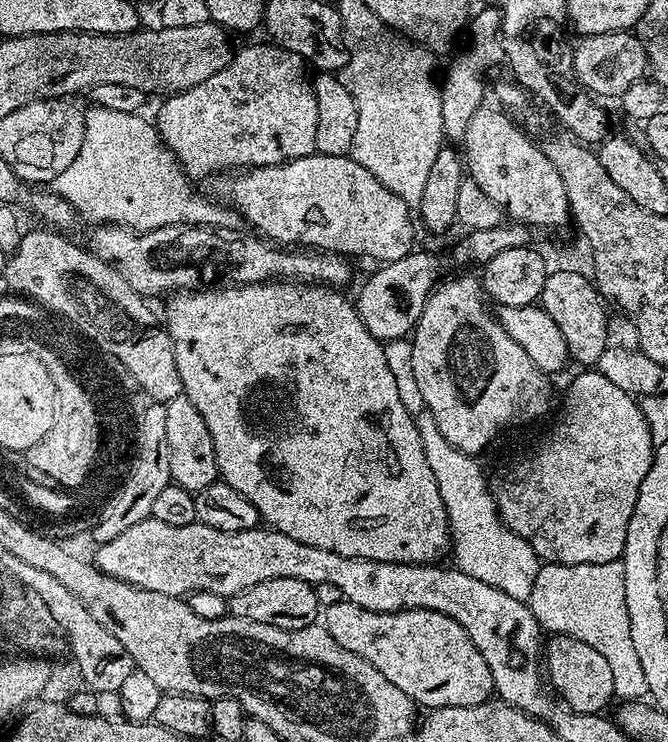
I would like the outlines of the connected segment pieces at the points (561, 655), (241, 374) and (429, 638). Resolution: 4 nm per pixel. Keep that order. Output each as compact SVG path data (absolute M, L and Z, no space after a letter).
M553 635L552 640L547 641L542 652L542 664L546 669L546 679L553 692L560 699L565 700L575 712L582 714L603 713L604 707L614 700L614 674L610 674L610 665L606 658L586 646L586 642L578 642L578 638Z
M311 282L209 286L194 292L175 293L169 299L172 301L168 304L166 327L174 346L178 372L182 374L183 395L198 406L198 412L210 430L219 479L234 486L242 498L250 498L267 527L275 528L298 542L306 542L306 546L318 546L318 550L330 550L346 558L370 558L399 564L443 561L443 556L447 557L450 552L452 533L448 530L448 515L442 494L438 494L438 482L434 482L434 474L426 463L426 450L422 450L418 426L413 413L408 412L398 398L398 386L386 363L384 344L366 330L356 312L355 303L347 300L344 294L331 286Z
M344 599L323 609L322 623L338 646L350 650L350 654L358 654L358 658L366 658L366 662L386 678L386 682L394 682L394 686L398 686L398 690L402 690L402 694L410 697L421 709L478 706L493 695L492 675L490 666L486 666L486 658L482 658L478 646L470 642L470 634L466 634L466 630L446 614L425 608L410 608L406 612L371 612Z

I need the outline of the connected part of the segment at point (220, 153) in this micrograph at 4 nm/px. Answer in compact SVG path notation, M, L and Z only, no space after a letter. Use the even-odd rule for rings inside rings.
M271 42L252 44L241 52L239 49L218 74L210 74L206 82L198 82L198 86L190 86L190 90L167 97L154 115L156 130L193 181L204 180L215 172L265 168L313 155L316 152L314 134L318 134L318 102L314 102L312 80L307 71L304 59L298 54Z

